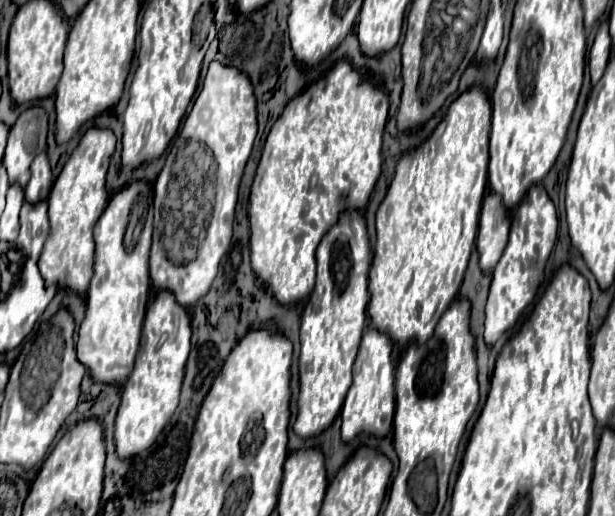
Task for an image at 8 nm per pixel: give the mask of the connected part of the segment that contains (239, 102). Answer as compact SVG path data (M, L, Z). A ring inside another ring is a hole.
M211 62L207 76L203 80L203 90L199 92L191 112L187 114L179 138L197 138L209 148L213 148L213 156L217 160L217 196L215 196L215 208L211 214L211 222L207 226L207 236L199 244L197 258L187 262L183 268L187 274L183 274L181 282L175 288L175 298L183 306L193 306L199 296L207 294L207 288L217 276L219 260L230 251L231 226L235 218L235 204L237 204L237 190L241 182L241 174L245 168L245 162L249 160L253 140L257 136L257 110L255 110L255 94L251 80L239 72L233 66L223 66L221 62Z

